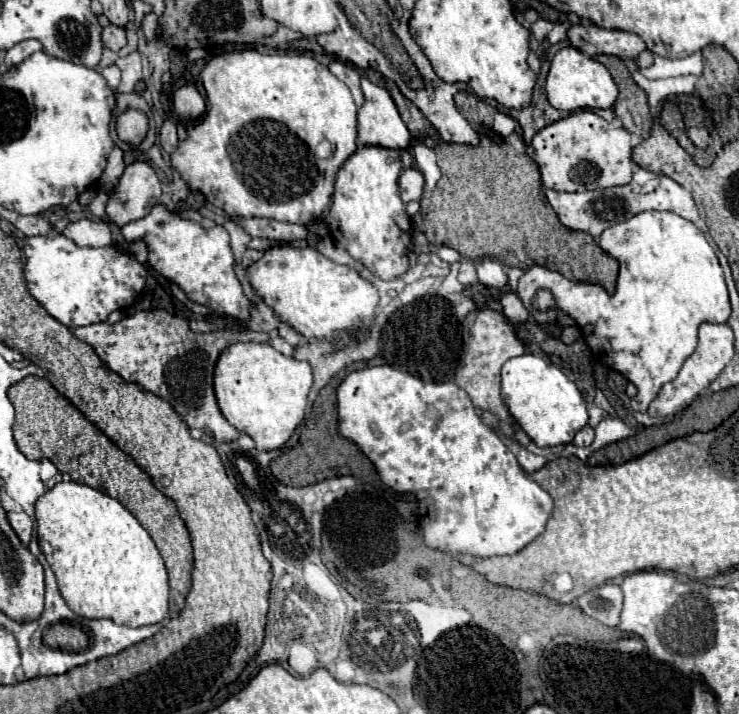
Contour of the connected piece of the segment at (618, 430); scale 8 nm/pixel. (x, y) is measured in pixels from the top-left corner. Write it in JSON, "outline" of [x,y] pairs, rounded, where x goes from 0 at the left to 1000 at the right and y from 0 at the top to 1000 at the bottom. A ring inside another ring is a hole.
{"outline":[[[821,583],[821,585],[816,585],[816,588],[808,594],[808,599],[805,599],[805,616],[802,616],[802,622],[800,622],[797,627],[800,627],[800,633],[805,633],[805,630],[811,630],[811,627],[816,627],[816,625],[821,625],[821,622],[827,622],[827,619],[851,613],[851,611],[862,608],[865,602],[867,602],[867,597],[854,599],[854,597],[848,597],[843,588]]]}

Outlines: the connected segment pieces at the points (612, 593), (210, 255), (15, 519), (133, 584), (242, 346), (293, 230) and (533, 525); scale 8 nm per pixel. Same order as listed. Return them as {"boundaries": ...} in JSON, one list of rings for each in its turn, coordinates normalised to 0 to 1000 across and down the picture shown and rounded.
{"boundaries":[[[[816,818],[811,824],[802,824],[781,838],[781,849],[800,866],[821,874],[835,877],[838,874],[838,857],[840,857],[843,832],[835,818]]],[[[210,289],[204,300],[199,300],[194,308],[183,308],[166,317],[164,328],[173,340],[194,333],[202,347],[199,367],[215,384],[221,384],[226,392],[234,392],[261,423],[286,431],[296,443],[307,443],[307,448],[294,448],[291,443],[291,448],[286,451],[267,451],[272,465],[296,459],[296,454],[315,454],[315,451],[323,454],[329,448],[337,448],[337,423],[329,415],[326,398],[315,384],[318,364],[310,347],[310,328],[302,317],[275,322],[269,312],[242,305],[234,297],[229,297],[223,289]]],[[[9,717],[9,725],[12,725],[12,734],[18,737],[18,742],[23,745],[26,756],[28,756],[31,762],[39,762],[42,745],[45,745],[45,731],[42,731],[42,725],[39,725],[34,717]]],[[[80,675],[47,703],[53,765],[74,801],[77,821],[91,849],[110,866],[145,866],[166,877],[202,877],[226,866],[229,818],[218,776],[199,748],[199,742],[183,728],[183,723],[156,697],[126,686],[115,678]]],[[[318,479],[307,485],[288,518],[288,543],[296,574],[323,602],[345,616],[348,630],[380,627],[407,594],[415,552],[424,538],[415,504],[388,501],[364,482]]],[[[318,305],[318,314],[332,322],[337,331],[348,331],[348,333],[367,333],[367,336],[405,336],[413,333],[415,322],[413,317],[402,317],[402,314],[386,314],[386,311],[375,311],[375,308],[364,308],[364,305]]],[[[505,513],[505,515],[483,518],[483,521],[475,521],[456,543],[456,580],[459,580],[459,608],[467,611],[470,616],[475,616],[505,647],[516,675],[535,689],[545,689],[545,692],[559,689],[564,695],[564,706],[567,706],[564,717],[567,717],[567,725],[570,725],[575,762],[581,768],[602,770],[602,773],[624,773],[624,776],[637,776],[637,779],[651,779],[651,782],[697,776],[737,742],[737,731],[740,731],[740,725],[748,714],[746,695],[737,686],[732,686],[708,661],[708,655],[700,650],[697,639],[686,630],[686,625],[675,616],[675,611],[662,597],[656,597],[651,591],[651,585],[643,577],[643,569],[637,566],[635,552],[627,543],[621,543],[616,535],[610,535],[610,532],[605,532],[605,535],[575,535],[575,532],[570,532],[570,529],[553,524],[553,521],[543,521],[543,518],[529,515],[529,513]]]]}

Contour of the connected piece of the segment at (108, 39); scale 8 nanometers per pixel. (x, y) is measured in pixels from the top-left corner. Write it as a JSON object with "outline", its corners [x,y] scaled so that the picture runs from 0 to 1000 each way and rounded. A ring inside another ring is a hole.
{"outline":[[[153,34],[139,39],[139,64],[145,64],[153,73],[161,73],[169,62],[172,62],[169,39],[161,39],[161,36],[153,36]]]}

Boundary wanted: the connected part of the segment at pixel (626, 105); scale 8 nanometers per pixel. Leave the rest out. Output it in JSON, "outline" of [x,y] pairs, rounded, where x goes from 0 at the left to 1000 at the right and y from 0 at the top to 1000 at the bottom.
{"outline":[[[808,78],[808,84],[813,90],[821,90],[824,101],[832,104],[832,115],[838,118],[838,140],[829,148],[832,165],[838,165],[843,171],[843,179],[848,185],[862,188],[867,193],[876,193],[884,168],[878,162],[876,140],[870,143],[870,126],[865,126],[859,120],[848,92],[838,81]]]}

